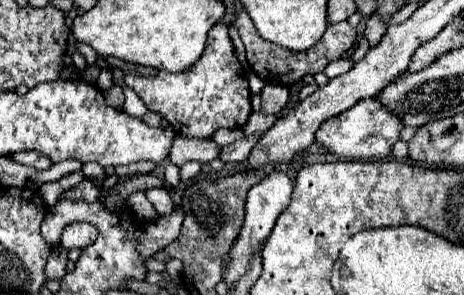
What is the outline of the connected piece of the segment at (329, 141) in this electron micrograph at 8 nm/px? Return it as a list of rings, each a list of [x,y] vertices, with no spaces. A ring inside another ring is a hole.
[[[366,99],[366,101],[358,101],[358,105],[350,107],[346,113],[326,121],[318,133],[316,133],[316,141],[330,153],[338,155],[338,157],[346,157],[346,159],[358,159],[358,161],[368,161],[368,159],[380,159],[380,157],[388,157],[390,155],[390,147],[398,141],[398,135],[402,131],[402,125],[396,117],[392,117],[394,113],[388,113],[386,109],[382,109],[382,105],[378,105],[378,101],[374,99]]]

